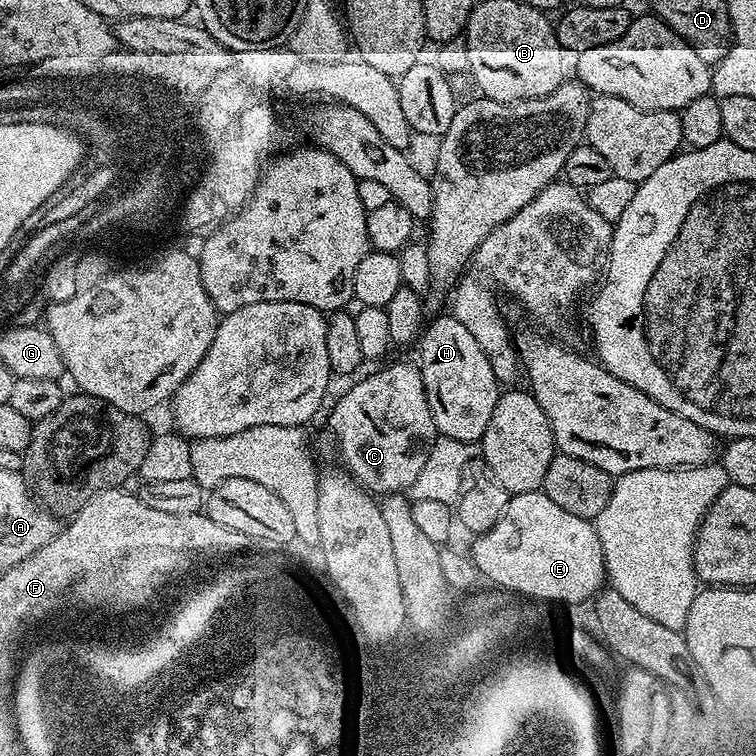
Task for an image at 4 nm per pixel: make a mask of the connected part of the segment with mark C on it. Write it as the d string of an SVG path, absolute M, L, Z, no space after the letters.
M415 363L392 364L389 368L372 372L365 380L358 381L333 406L332 413L328 416L328 428L336 439L337 450L340 451L339 463L361 488L366 488L373 494L400 494L411 489L438 437L434 418L430 414L430 402L426 398L426 386Z

